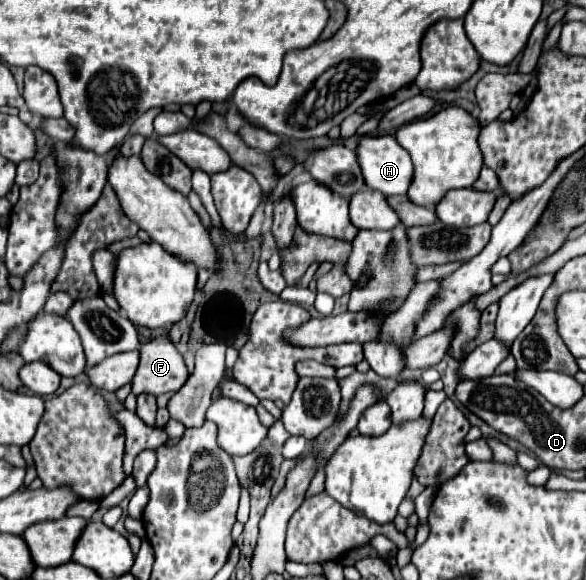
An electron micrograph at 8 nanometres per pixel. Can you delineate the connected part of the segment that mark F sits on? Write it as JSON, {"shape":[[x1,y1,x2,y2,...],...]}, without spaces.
{"shape":[[162,336,140,348,140,364,132,378,132,394,176,392,188,378,186,364,174,344]]}

